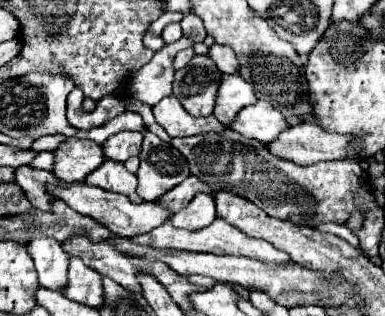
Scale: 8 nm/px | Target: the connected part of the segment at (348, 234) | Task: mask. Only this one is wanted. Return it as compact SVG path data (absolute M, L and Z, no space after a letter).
M319 223L313 229L315 231L321 231L321 233L333 233L337 237L345 239L347 243L351 243L355 249L359 249L359 239L357 239L357 235L347 225L339 225L339 223Z

